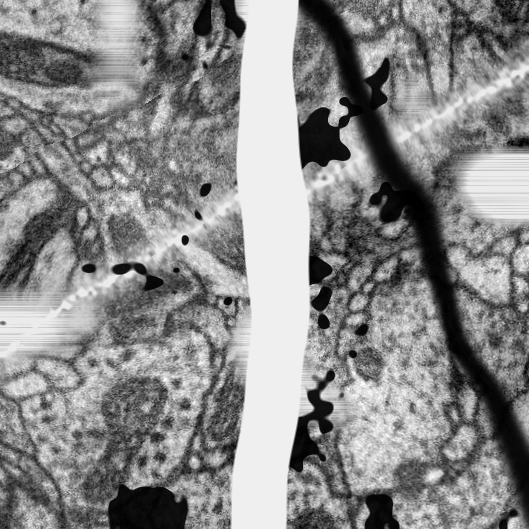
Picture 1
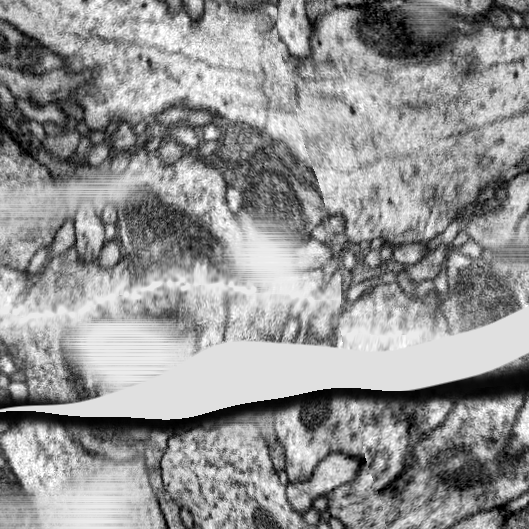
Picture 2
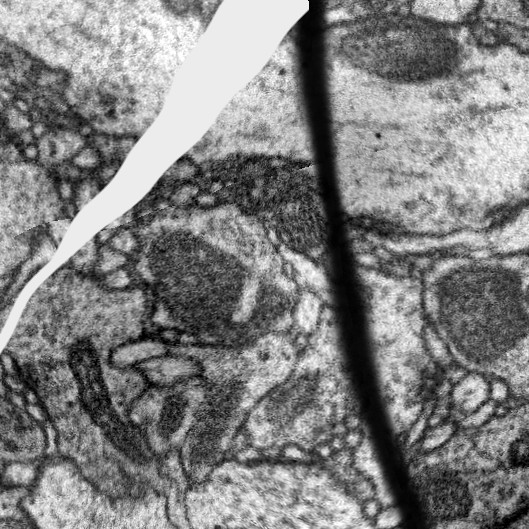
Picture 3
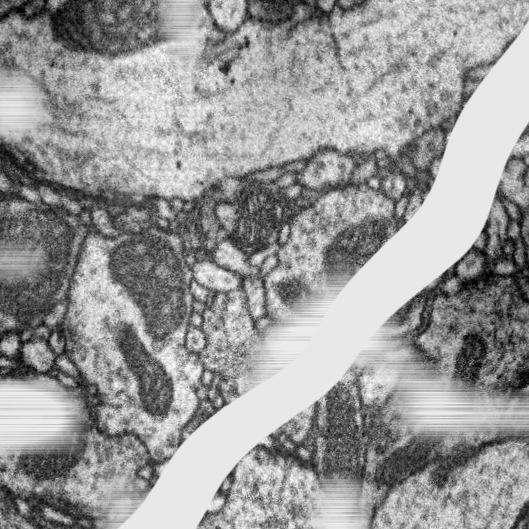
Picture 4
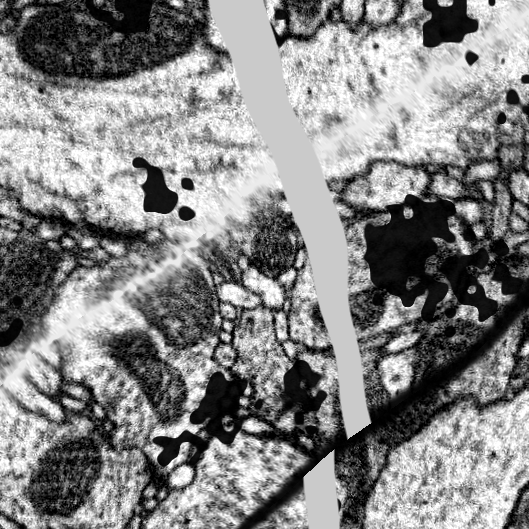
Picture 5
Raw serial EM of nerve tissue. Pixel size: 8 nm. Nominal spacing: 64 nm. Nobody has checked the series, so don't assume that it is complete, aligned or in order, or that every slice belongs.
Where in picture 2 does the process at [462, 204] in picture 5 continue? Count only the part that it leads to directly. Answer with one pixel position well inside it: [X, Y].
[121, 162]

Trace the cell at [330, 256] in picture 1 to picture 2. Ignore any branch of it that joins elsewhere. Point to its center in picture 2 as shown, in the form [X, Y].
[313, 255]

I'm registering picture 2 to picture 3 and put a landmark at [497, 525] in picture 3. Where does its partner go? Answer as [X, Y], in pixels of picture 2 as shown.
[519, 502]

